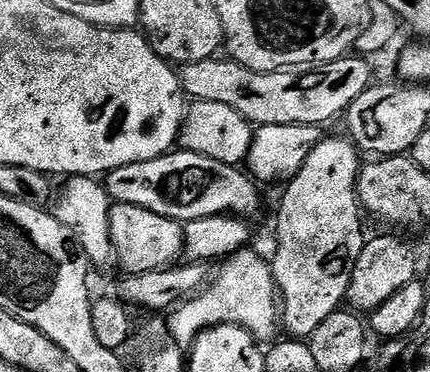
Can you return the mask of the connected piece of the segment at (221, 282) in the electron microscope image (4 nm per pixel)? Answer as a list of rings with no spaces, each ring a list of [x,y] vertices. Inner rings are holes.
[[[245,250],[229,256],[219,265],[220,268],[203,291],[187,303],[179,305],[167,317],[167,335],[176,344],[190,346],[205,328],[213,328],[219,324],[233,324],[244,328],[260,342],[273,339],[271,336],[275,334],[276,328],[278,332],[282,324],[282,308],[278,303],[276,280],[272,277],[271,263],[252,251]]]

